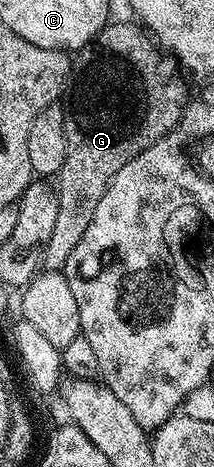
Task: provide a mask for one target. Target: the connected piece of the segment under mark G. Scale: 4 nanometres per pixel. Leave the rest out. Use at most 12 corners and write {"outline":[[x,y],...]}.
{"outline":[[142,27],[74,53],[44,269],[113,174],[178,129],[189,91]]}

